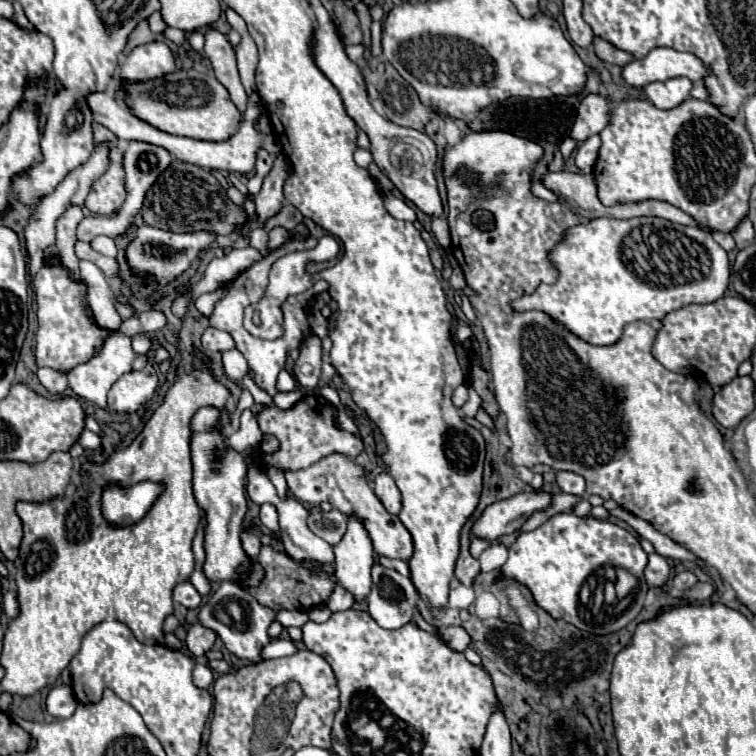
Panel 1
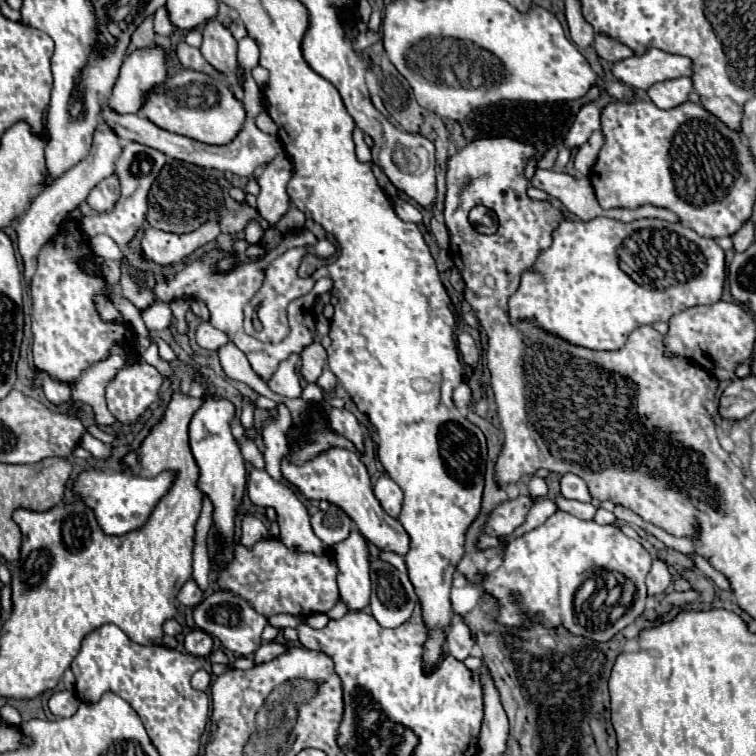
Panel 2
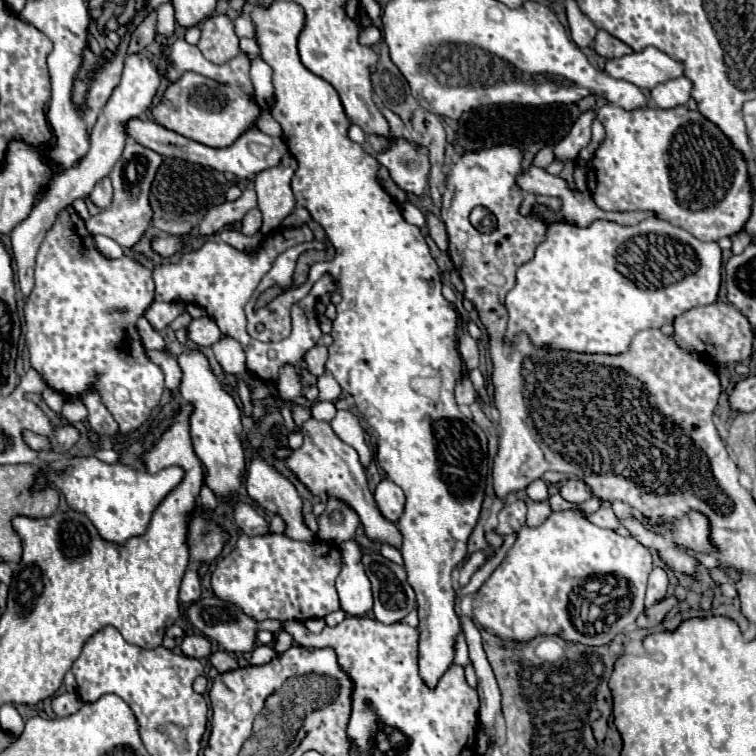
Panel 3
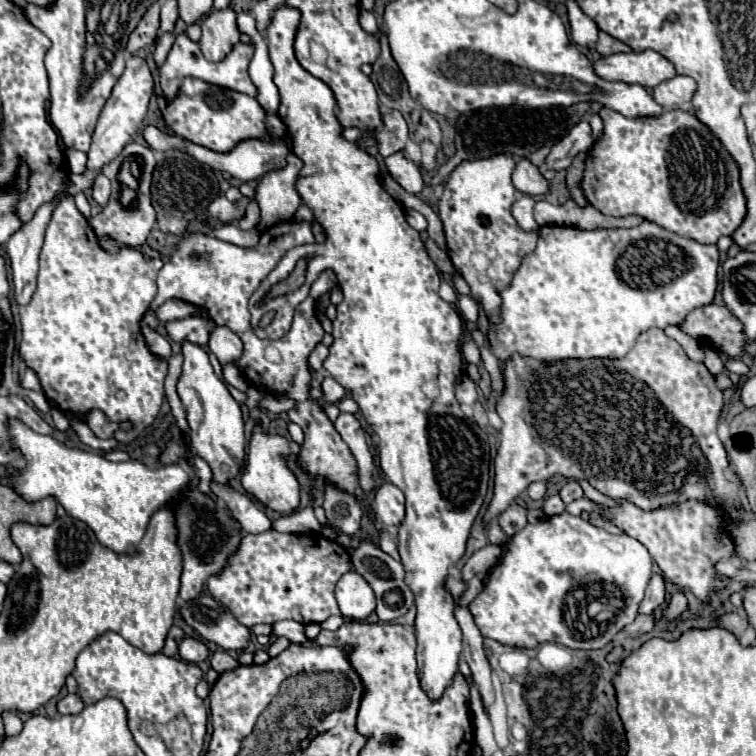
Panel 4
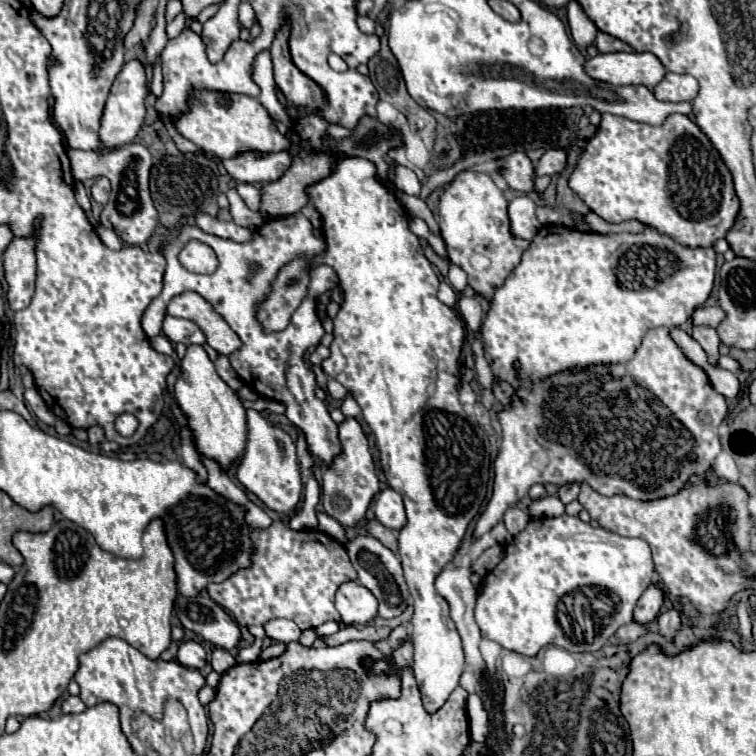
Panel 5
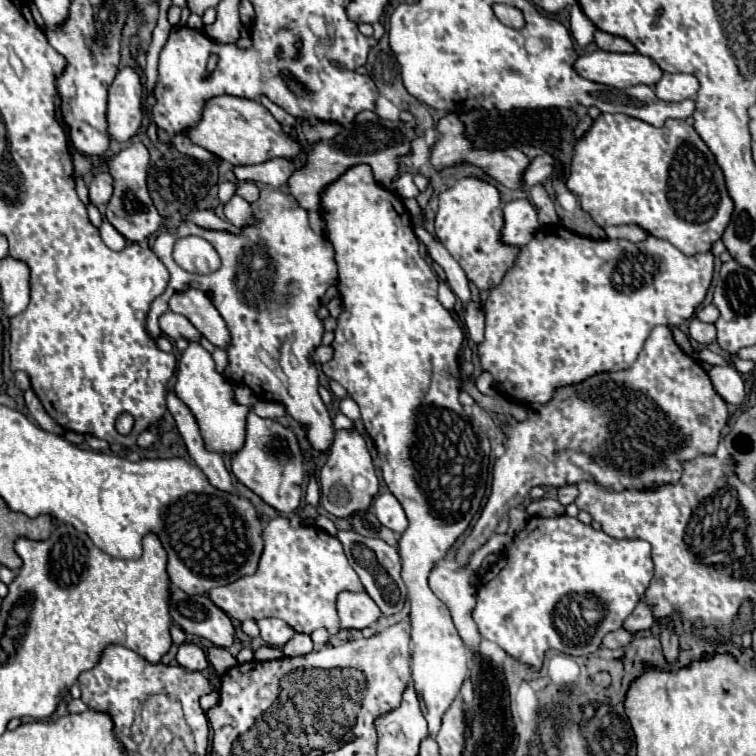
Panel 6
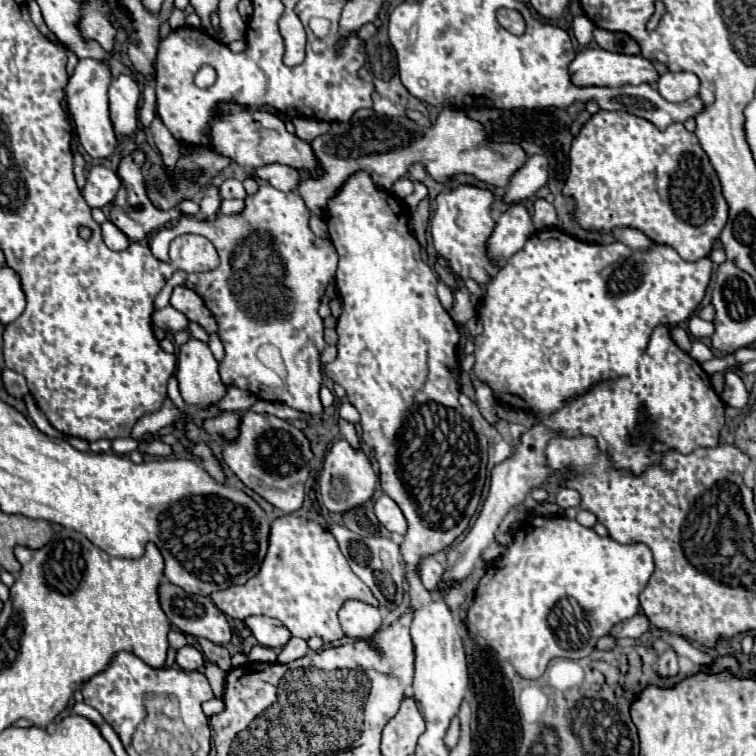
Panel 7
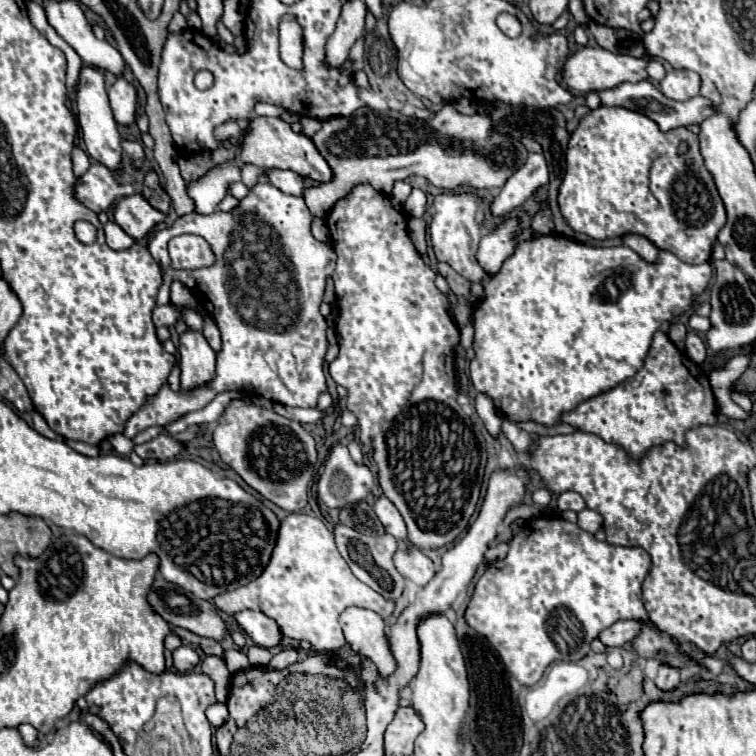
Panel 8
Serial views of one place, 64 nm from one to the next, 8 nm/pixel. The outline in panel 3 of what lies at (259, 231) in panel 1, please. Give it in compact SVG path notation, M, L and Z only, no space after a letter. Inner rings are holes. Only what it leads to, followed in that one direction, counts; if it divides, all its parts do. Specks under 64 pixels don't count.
M252 208L252 210L248 210L248 214L242 218L242 228L240 228L240 232L250 236L250 234L256 234L256 232L260 230L260 226L262 226L262 214L260 214L258 208Z

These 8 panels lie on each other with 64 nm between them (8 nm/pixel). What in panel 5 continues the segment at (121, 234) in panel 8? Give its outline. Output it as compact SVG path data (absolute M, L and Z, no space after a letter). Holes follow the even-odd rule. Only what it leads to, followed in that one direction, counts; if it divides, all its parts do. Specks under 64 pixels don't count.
M98 226L98 236L100 240L110 248L110 250L120 250L124 246L124 242L116 236L116 232L112 228L104 228L104 226Z

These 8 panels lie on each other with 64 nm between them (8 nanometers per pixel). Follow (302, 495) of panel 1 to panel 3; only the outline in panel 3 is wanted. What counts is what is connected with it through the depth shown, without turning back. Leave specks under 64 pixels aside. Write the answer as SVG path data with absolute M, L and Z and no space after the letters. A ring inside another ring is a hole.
M308 418L302 424L302 436L304 436L304 444L302 448L294 450L292 456L286 458L286 466L308 486L308 490L312 494L334 494L336 498L342 498L344 502L350 502L350 506L354 506L354 510L358 512L366 536L370 540L380 540L380 542L388 542L396 548L398 542L402 542L402 534L398 534L396 524L388 522L386 518L382 518L380 510L374 506L374 496L368 490L368 480L366 480L366 470L362 470L362 464L358 462L358 454L354 454L352 446L346 446L330 428L328 422L320 422L316 418Z

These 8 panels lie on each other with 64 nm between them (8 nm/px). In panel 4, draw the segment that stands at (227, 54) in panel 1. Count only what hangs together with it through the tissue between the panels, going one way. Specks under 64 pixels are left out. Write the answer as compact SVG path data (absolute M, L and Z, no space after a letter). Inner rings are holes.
M232 8L210 12L200 22L200 26L202 26L200 48L210 62L220 62L222 58L226 58L226 54L240 38L240 30L236 26L236 12Z

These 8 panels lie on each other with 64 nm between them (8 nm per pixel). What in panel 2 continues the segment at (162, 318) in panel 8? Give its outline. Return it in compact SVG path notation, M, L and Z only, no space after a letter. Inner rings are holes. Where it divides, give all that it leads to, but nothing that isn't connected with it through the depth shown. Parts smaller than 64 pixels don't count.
M202 322L196 328L196 342L206 350L218 350L218 346L224 346L228 342L228 336L222 330L214 328L210 322Z

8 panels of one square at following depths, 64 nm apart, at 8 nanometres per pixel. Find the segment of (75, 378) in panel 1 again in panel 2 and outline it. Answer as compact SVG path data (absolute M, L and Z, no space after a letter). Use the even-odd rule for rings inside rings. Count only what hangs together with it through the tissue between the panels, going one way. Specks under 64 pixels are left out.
M114 346L106 362L98 362L98 366L90 366L90 370L86 370L82 378L78 378L78 386L72 386L72 398L92 406L96 426L112 426L116 422L116 418L106 408L104 390L106 390L106 382L110 382L118 366L122 366L124 362L126 362L126 352L120 346Z

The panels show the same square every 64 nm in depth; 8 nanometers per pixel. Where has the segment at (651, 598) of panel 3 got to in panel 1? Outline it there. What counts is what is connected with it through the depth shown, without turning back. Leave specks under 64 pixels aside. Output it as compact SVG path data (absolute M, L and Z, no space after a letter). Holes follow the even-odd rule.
M650 554L650 560L648 560L648 566L646 566L646 584L650 588L662 588L666 582L668 582L668 576L670 576L670 566L668 566L668 560L660 554Z

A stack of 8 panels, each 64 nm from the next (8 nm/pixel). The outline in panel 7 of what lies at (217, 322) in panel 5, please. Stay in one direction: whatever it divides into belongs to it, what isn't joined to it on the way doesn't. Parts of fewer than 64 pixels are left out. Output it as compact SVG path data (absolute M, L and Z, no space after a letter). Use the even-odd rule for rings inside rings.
M176 286L170 298L170 304L180 310L182 314L186 314L186 318L196 320L204 326L206 332L210 330L218 330L218 324L214 322L214 316L210 314L210 310L206 310L206 304L202 302L202 298L198 298L198 294L194 294L190 288L184 286Z

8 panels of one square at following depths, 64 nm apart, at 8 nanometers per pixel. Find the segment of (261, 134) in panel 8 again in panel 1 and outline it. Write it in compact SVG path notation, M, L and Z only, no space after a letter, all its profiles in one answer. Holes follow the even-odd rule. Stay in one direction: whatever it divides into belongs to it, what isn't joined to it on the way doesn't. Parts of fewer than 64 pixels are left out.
M198 68L178 70L150 82L124 84L124 88L128 92L130 110L144 122L150 122L152 126L168 134L208 142L224 142L238 130L242 120L242 114L230 100L228 90L214 78L212 72Z

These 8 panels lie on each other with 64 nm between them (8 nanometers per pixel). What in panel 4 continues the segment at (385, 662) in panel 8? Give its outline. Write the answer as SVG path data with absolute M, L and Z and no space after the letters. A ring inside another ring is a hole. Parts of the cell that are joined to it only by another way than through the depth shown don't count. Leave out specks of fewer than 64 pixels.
M354 570L340 578L336 586L336 600L338 600L340 614L356 622L366 620L376 608L374 592L370 590L368 582Z

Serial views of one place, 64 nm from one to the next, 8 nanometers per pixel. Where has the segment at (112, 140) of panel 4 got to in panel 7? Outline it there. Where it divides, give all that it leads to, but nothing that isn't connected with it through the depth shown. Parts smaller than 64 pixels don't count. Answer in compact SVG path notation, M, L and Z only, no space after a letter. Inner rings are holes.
M120 74L110 84L110 120L116 134L132 134L138 126L140 90L132 76Z

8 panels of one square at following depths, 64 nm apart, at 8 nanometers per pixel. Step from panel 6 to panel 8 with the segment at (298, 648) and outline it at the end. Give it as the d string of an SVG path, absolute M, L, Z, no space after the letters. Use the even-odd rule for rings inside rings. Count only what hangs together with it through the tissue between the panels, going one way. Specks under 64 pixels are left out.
M286 648L286 650L280 650L278 654L274 654L274 658L268 662L268 670L282 670L290 664L294 664L298 660L298 650L294 648Z

